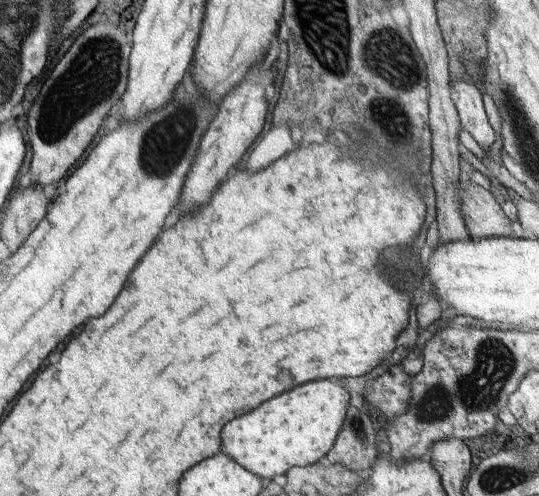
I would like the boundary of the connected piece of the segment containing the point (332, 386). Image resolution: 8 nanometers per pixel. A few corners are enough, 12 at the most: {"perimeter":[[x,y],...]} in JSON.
{"perimeter":[[297,386],[229,422],[220,452],[260,479],[326,456],[349,393]]}

